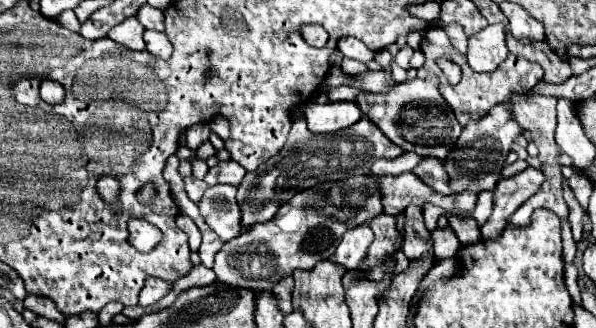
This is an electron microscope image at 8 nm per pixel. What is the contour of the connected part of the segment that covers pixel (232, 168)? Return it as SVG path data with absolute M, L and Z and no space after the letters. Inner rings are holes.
M219 161L217 167L211 167L205 175L205 183L209 185L227 184L238 186L246 174L246 170L235 161Z

